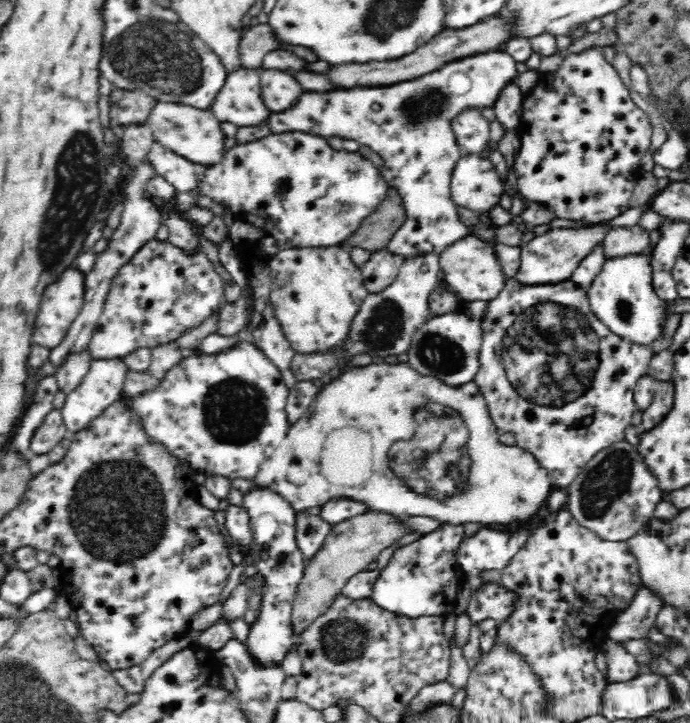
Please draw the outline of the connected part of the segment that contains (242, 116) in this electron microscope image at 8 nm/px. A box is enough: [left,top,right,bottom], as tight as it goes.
[211,67,270,126]

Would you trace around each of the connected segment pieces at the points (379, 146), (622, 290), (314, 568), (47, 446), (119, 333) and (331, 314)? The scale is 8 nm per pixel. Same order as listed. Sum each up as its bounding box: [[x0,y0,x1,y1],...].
[[268,50,517,261],[588,255,666,344],[290,512,412,642],[28,409,68,455],[89,240,224,360],[268,245,368,354]]

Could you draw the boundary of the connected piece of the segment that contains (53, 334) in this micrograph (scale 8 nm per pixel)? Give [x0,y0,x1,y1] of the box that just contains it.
[32,268,84,349]

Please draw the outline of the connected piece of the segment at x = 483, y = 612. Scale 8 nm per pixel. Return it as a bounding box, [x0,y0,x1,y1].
[466,582,514,624]

